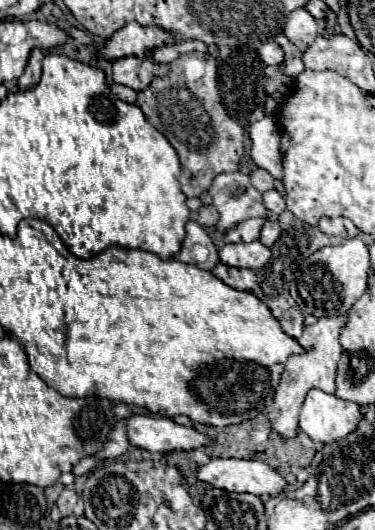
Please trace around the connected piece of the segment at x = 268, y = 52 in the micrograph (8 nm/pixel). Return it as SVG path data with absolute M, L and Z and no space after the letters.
M266 42L266 44L262 44L260 50L258 50L258 54L260 54L262 62L268 64L268 66L276 66L276 64L280 64L280 62L284 60L284 50L282 50L282 46L276 44L276 42Z

